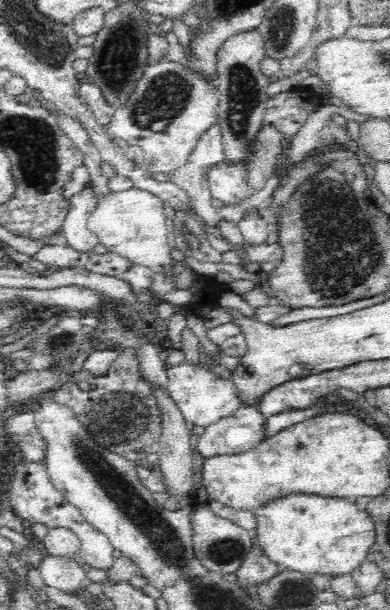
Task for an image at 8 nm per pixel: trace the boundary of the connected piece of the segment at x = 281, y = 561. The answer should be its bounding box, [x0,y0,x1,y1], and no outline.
[252,495,374,578]

